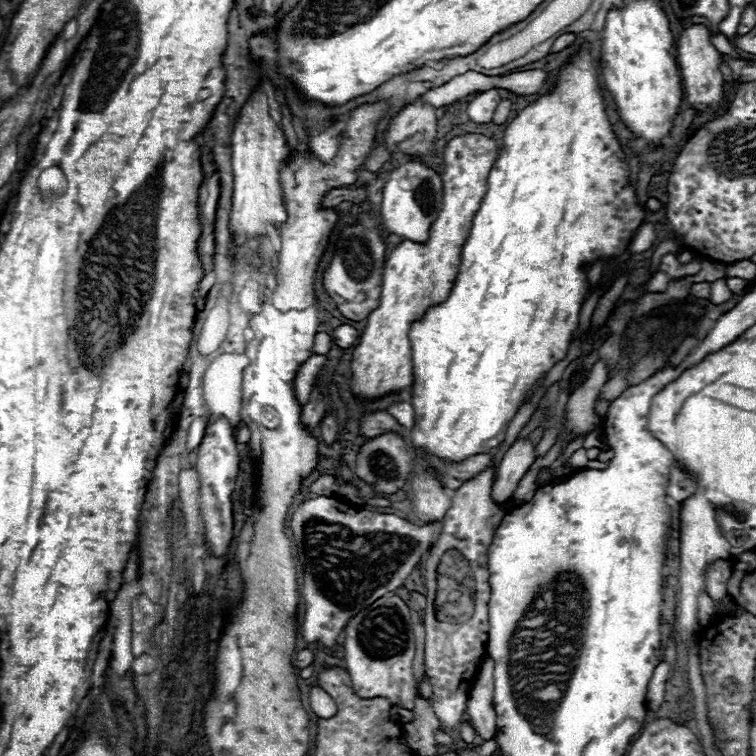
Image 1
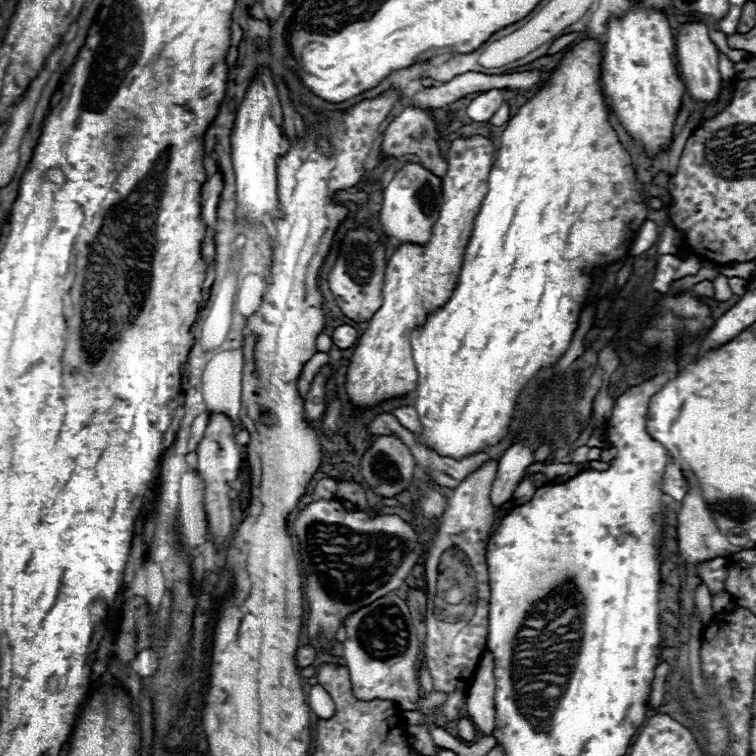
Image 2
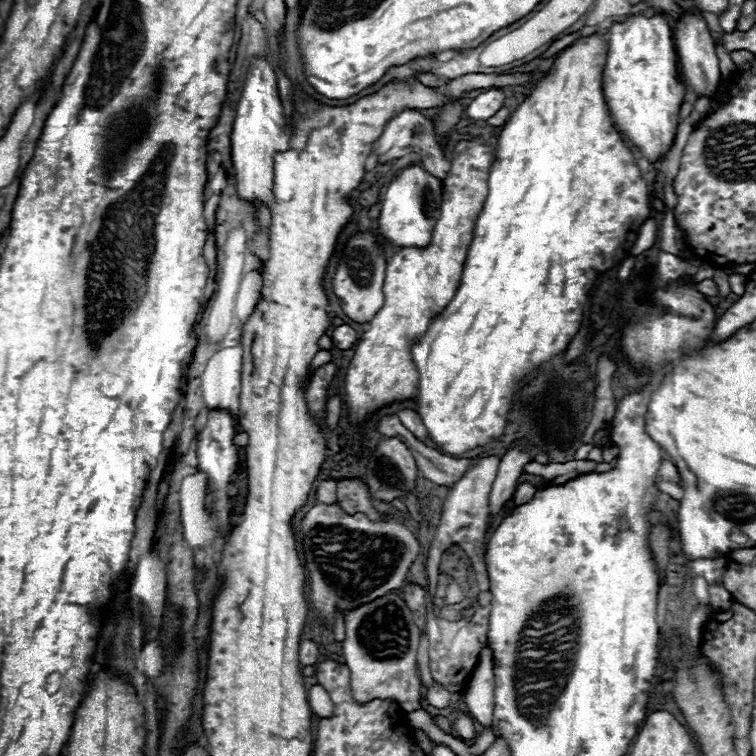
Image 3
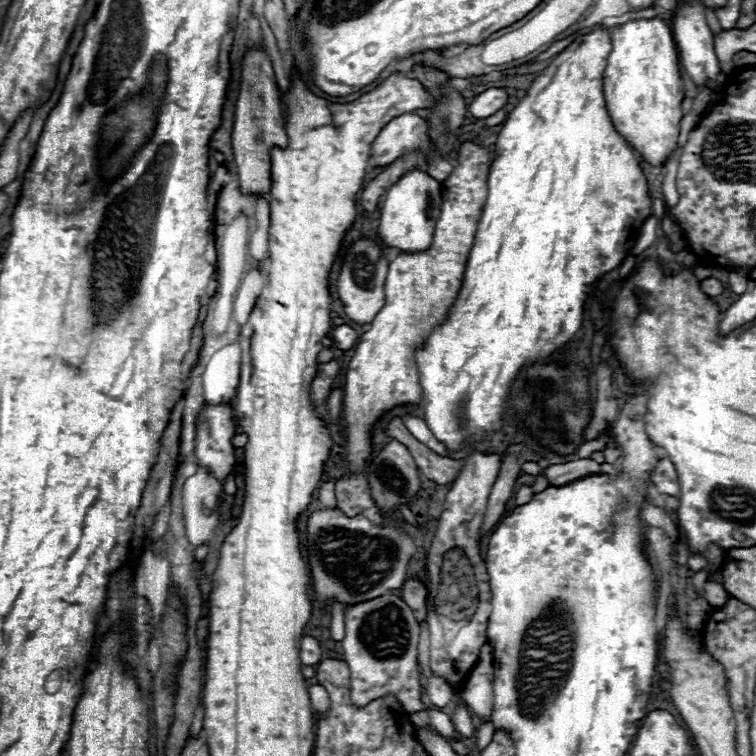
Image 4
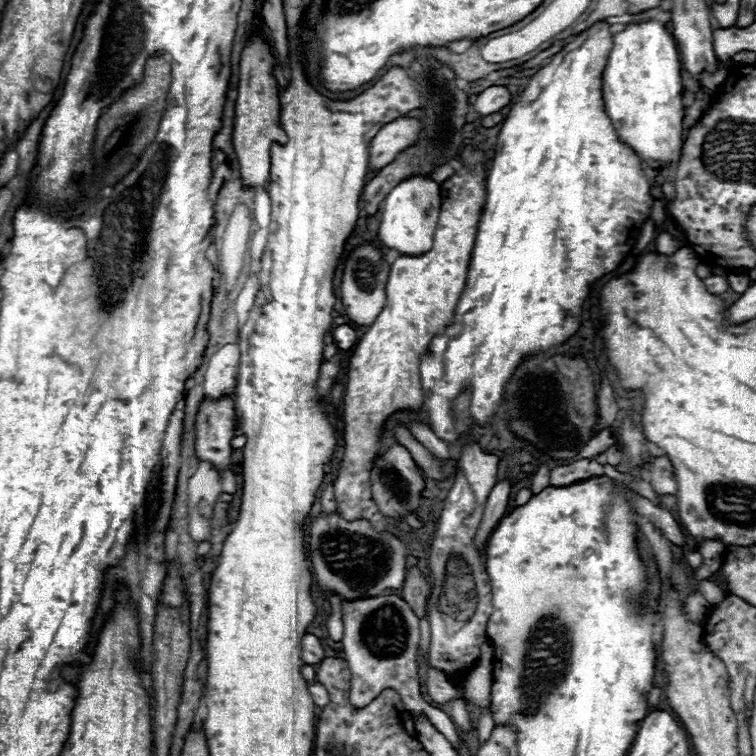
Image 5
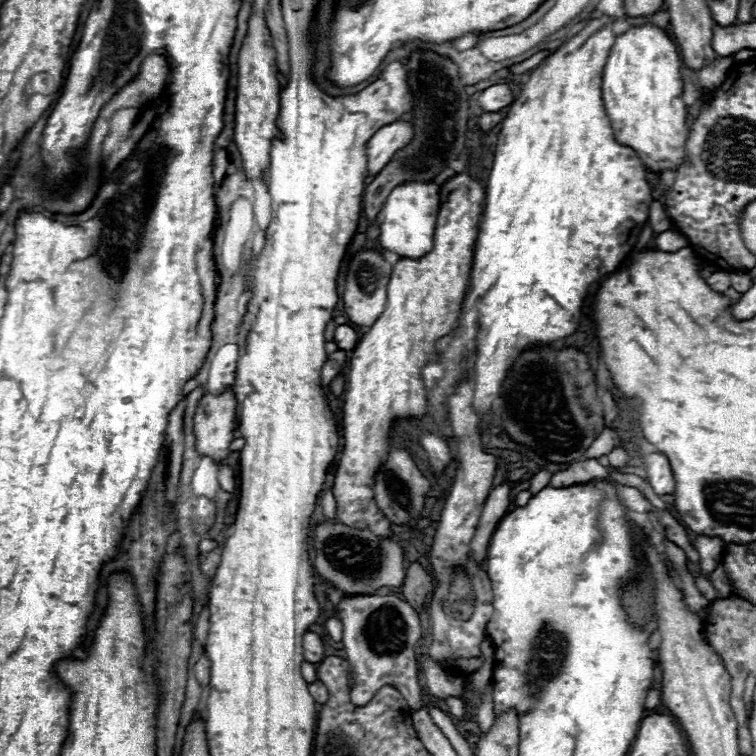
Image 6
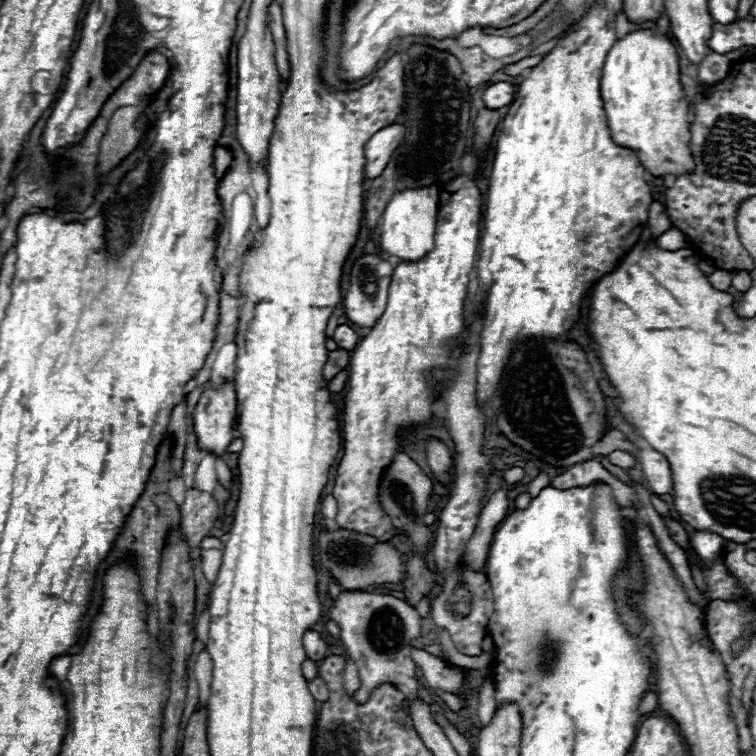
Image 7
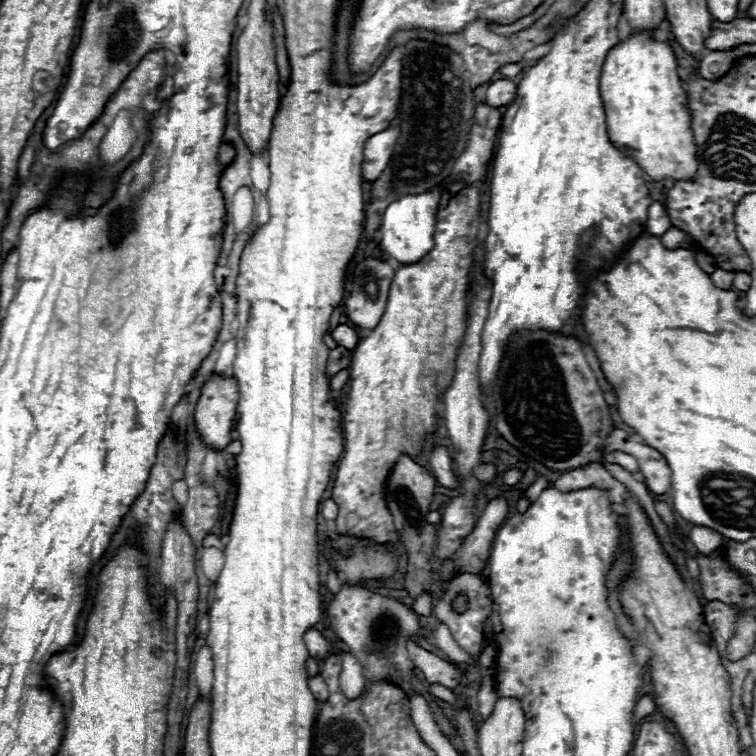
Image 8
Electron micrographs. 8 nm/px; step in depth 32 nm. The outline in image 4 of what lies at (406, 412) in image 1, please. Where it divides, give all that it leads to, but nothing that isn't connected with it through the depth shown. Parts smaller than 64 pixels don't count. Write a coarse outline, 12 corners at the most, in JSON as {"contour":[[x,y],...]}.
{"contour":[[404,414],[402,422],[422,444],[438,452],[448,454],[444,444],[434,440],[422,418]]}

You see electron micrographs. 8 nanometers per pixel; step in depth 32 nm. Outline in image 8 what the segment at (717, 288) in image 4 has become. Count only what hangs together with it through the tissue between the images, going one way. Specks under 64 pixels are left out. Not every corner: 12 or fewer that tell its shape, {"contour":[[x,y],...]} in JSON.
{"contour":[[720,270],[710,274],[720,290],[730,290],[734,272]]}

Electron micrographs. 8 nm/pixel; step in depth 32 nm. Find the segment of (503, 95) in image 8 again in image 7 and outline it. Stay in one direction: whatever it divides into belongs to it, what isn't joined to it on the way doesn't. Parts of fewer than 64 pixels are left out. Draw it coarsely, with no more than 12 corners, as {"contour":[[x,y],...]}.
{"contour":[[496,82],[484,90],[486,108],[498,110],[514,100],[510,82]]}

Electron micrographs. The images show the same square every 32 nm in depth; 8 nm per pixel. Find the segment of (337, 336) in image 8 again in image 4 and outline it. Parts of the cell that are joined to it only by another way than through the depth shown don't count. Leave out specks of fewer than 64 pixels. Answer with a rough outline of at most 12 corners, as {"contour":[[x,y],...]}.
{"contour":[[342,324],[332,330],[334,346],[350,350],[358,334]]}

